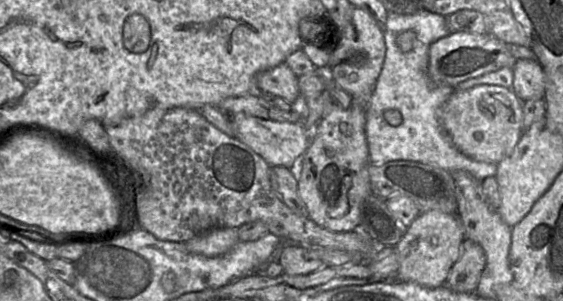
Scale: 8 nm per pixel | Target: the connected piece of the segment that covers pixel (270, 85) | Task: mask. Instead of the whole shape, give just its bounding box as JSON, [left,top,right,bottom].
[255,63,300,103]

